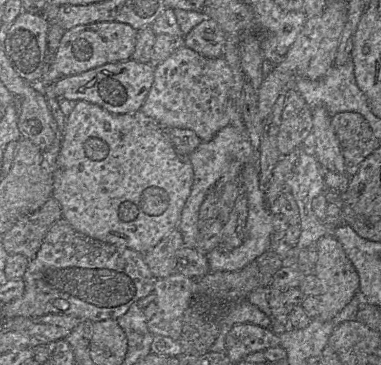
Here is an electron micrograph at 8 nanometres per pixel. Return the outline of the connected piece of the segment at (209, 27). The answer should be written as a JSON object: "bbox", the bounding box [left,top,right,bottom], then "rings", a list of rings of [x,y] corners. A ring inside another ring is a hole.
{"bbox":[184,18,225,58],"rings":[[[207,18],[184,36],[184,45],[207,58],[221,58],[225,36],[216,21]]]}

